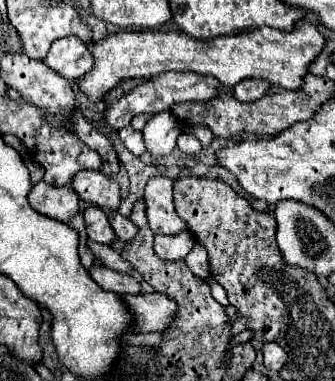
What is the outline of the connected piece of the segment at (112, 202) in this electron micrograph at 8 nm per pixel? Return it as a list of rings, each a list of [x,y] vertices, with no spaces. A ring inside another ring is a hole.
[[[80,171],[72,177],[72,189],[86,203],[98,203],[100,207],[120,207],[120,185],[100,171]]]

